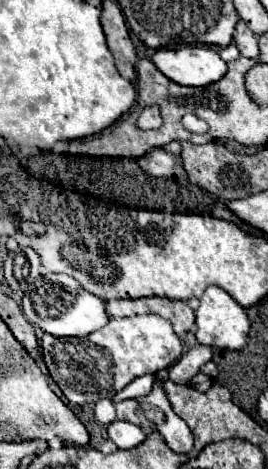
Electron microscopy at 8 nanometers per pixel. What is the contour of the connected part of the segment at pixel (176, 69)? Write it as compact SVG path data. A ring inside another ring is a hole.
M204 44L178 50L158 48L152 62L162 74L182 86L208 86L226 74L226 62L216 50Z

